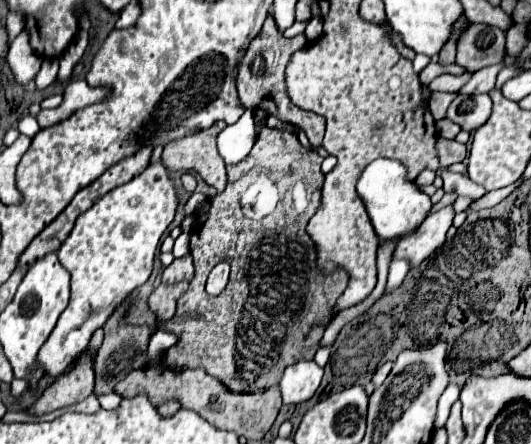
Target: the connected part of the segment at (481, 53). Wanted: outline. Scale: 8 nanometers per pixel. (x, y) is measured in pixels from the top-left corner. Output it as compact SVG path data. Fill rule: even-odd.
M468 24L456 48L456 64L468 68L470 72L476 72L484 66L498 64L504 60L506 32L486 24Z

